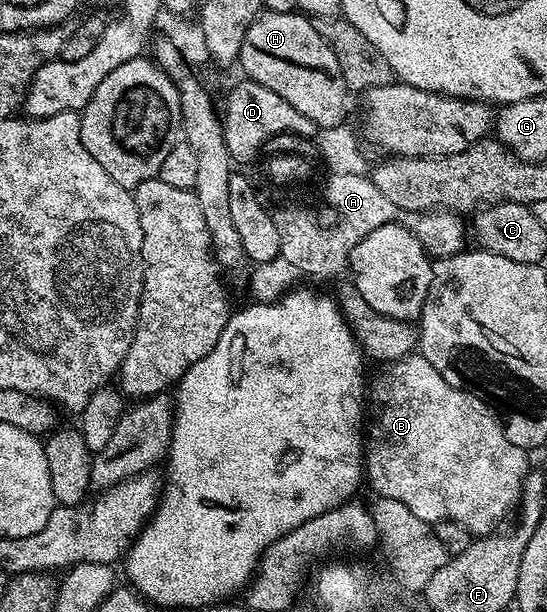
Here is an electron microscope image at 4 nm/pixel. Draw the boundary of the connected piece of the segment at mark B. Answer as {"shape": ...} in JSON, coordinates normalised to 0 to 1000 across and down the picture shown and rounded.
{"shape":[[[761,575],[748,580],[746,585],[706,593],[695,605],[700,606],[680,624],[678,619],[675,624],[675,688],[667,696],[667,781],[673,789],[678,786],[680,797],[687,801],[684,806],[695,814],[733,819],[755,837],[757,843],[766,843],[770,850],[786,856],[835,853],[841,859],[850,861],[863,876],[899,871],[914,858],[910,853],[934,832],[936,838],[949,827],[949,812],[956,807],[956,781],[967,771],[965,737],[945,732],[945,725],[931,725],[914,685],[910,690],[890,665],[881,663],[876,657],[867,657],[867,654],[876,654],[863,649],[856,639],[828,636],[806,614],[806,608],[799,608],[799,601],[792,601],[792,595],[784,595],[784,588],[777,588],[771,578]]]}

